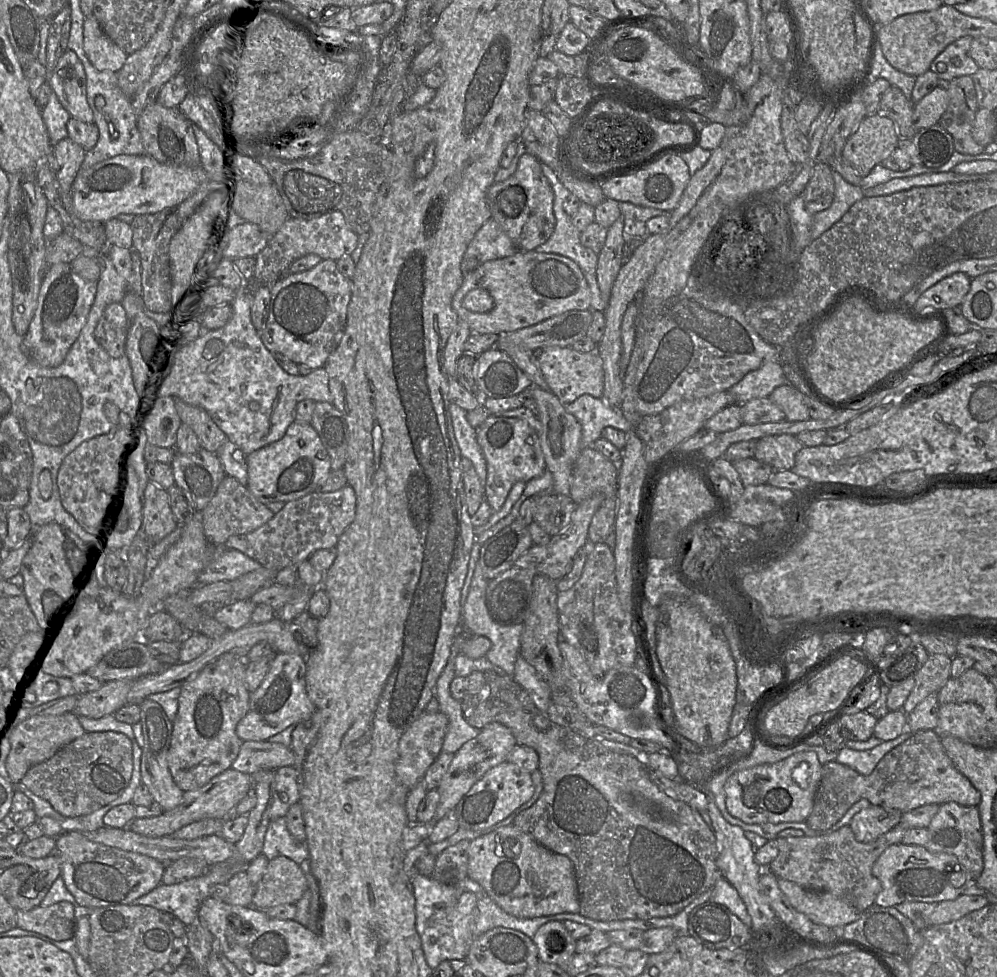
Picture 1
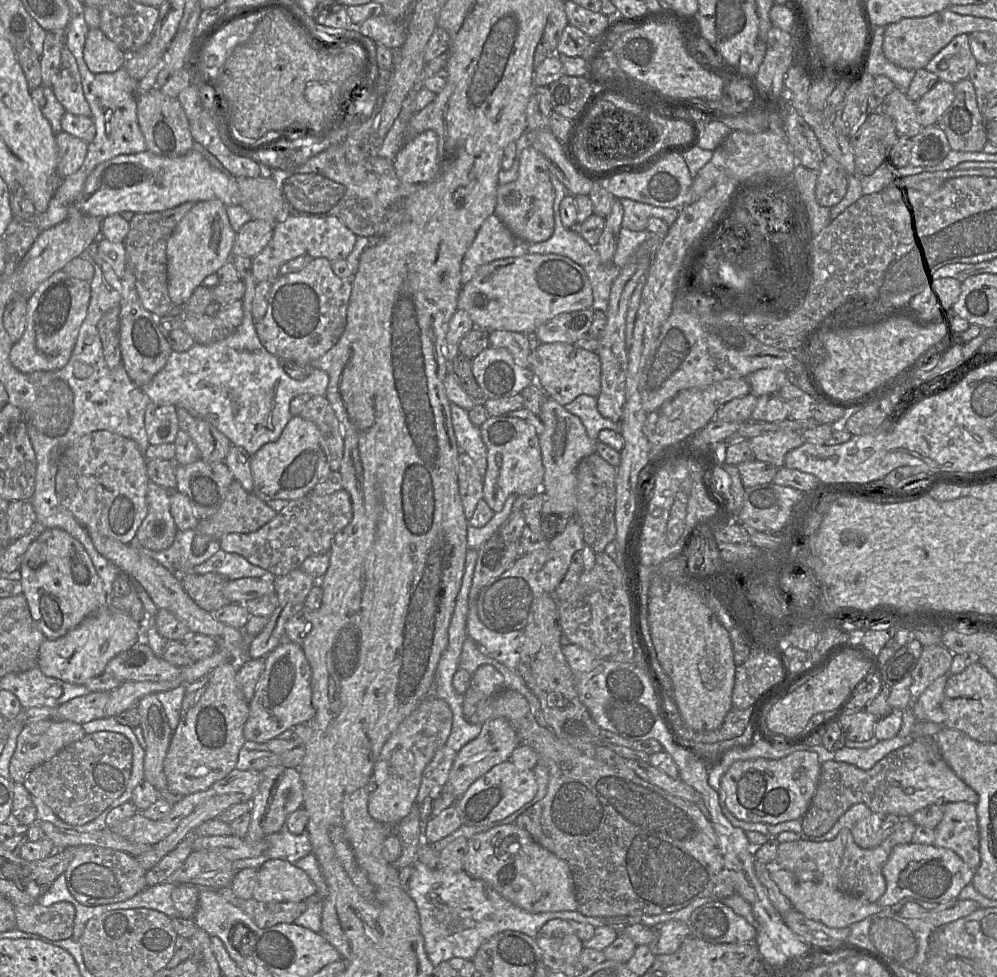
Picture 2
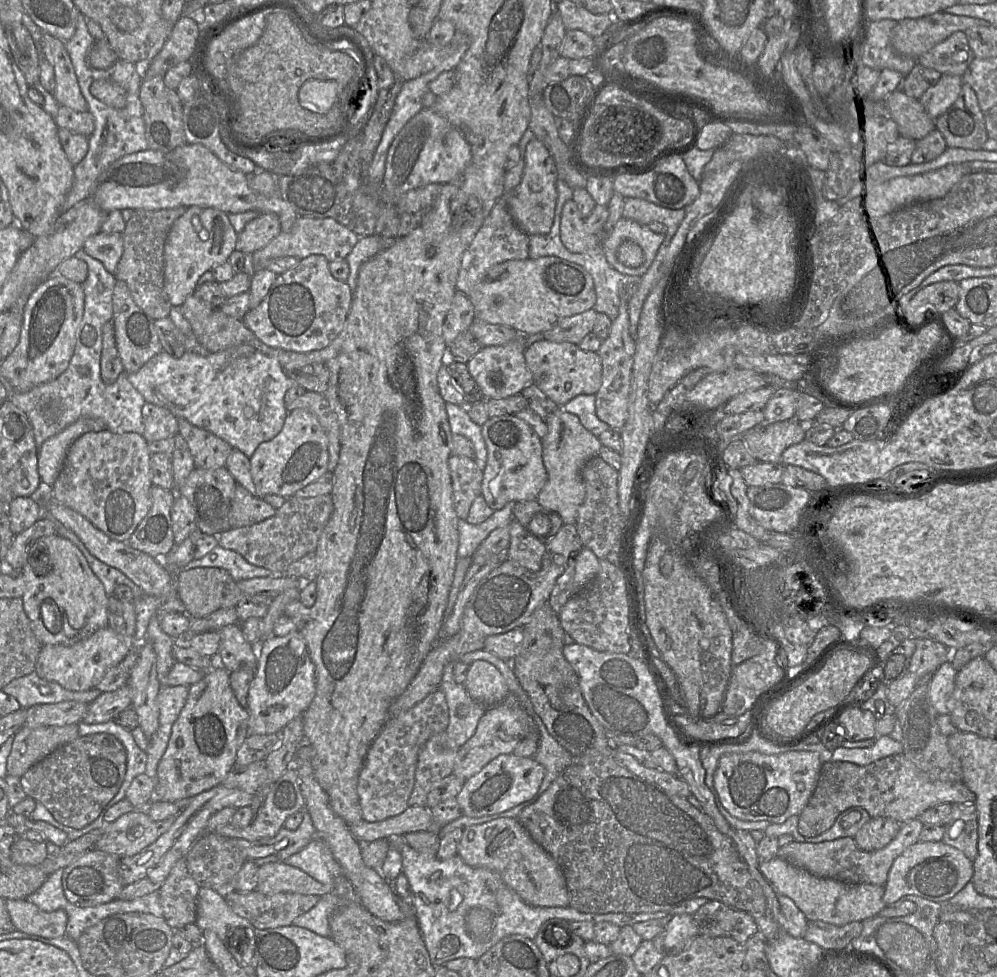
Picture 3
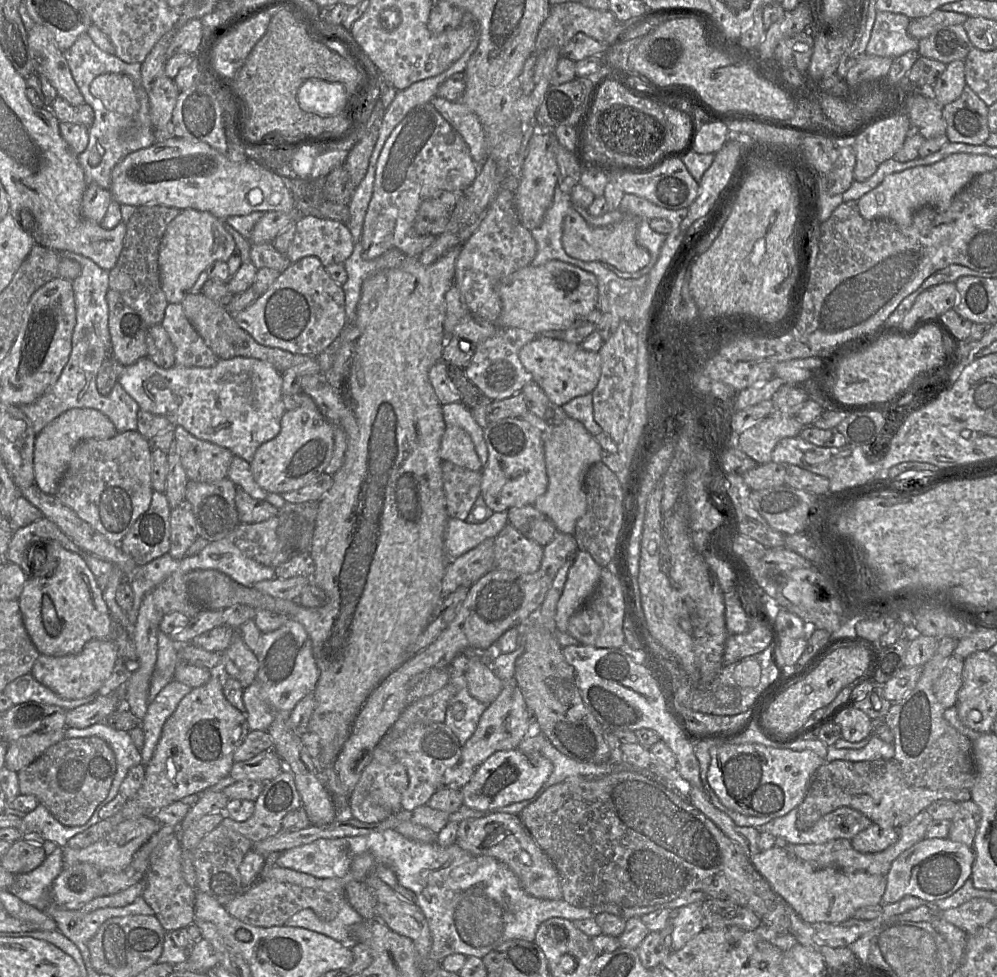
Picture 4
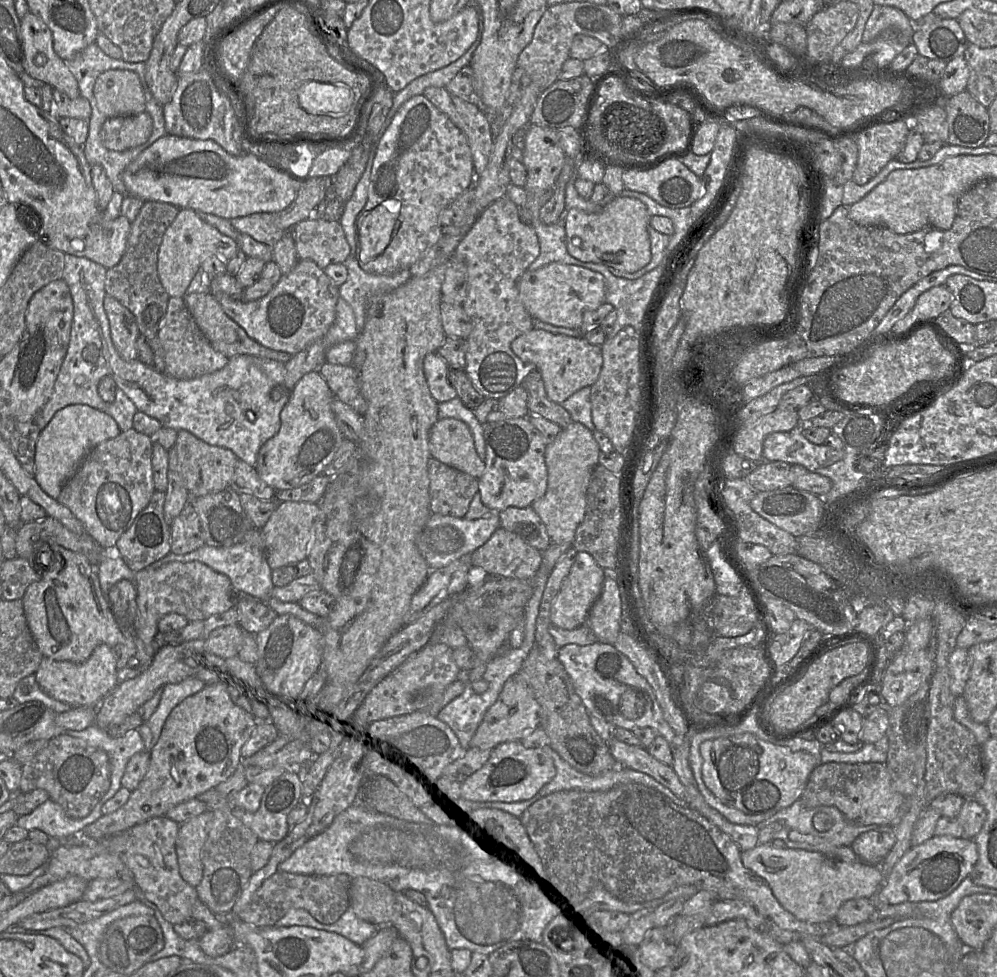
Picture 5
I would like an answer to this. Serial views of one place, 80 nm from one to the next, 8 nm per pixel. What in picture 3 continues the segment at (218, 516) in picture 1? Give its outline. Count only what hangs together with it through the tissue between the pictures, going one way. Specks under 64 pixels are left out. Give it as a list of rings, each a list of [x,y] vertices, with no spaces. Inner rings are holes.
[[[236,485],[231,499],[228,523],[230,528],[250,526],[259,523],[276,513],[276,508],[254,496],[243,486]]]

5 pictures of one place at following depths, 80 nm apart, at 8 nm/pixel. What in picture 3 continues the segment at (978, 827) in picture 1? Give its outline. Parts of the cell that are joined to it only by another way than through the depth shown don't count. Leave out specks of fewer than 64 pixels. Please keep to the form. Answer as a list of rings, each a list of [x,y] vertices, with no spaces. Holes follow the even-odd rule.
[[[974,803],[952,804],[951,818],[944,826],[943,843],[960,850],[968,859],[974,861],[978,853],[978,813]]]

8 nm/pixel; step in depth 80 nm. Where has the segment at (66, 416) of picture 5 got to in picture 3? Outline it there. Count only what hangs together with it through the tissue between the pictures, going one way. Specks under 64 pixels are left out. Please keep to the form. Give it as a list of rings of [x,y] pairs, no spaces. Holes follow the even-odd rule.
[[[81,417],[57,435],[47,439],[38,451],[38,474],[41,483],[53,486],[57,480],[69,447],[81,435],[87,432],[106,430],[101,419]]]

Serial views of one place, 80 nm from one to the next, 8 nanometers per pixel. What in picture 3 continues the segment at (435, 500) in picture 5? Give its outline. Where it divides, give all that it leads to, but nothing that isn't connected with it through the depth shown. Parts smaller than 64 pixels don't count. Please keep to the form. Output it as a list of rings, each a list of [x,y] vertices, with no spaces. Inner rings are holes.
[[[458,455],[449,457],[448,467],[452,481],[454,509],[459,519],[466,521],[473,501],[481,495],[483,471],[474,459]]]

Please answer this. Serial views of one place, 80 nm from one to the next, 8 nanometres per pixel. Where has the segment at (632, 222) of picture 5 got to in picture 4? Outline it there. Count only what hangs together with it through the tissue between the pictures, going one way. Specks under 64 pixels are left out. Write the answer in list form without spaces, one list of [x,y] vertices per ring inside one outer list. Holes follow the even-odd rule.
[[[570,207],[563,222],[563,248],[569,256],[582,261],[598,261],[612,265],[622,272],[636,272],[650,262],[648,249],[636,240],[636,232],[641,219],[647,218],[624,214],[624,217],[617,223],[600,227],[592,226],[574,207]]]

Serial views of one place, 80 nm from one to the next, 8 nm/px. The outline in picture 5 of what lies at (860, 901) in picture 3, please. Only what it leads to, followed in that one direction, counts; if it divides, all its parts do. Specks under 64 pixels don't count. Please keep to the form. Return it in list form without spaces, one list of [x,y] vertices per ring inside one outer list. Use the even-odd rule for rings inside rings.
[[[772,842],[757,844],[753,849],[742,851],[741,859],[747,868],[766,880],[774,896],[787,911],[799,920],[811,923],[835,920],[839,908],[850,899],[871,899],[879,892],[886,878],[879,865],[868,864],[863,861],[835,860],[818,851],[792,849],[787,846],[777,848],[772,845]]]

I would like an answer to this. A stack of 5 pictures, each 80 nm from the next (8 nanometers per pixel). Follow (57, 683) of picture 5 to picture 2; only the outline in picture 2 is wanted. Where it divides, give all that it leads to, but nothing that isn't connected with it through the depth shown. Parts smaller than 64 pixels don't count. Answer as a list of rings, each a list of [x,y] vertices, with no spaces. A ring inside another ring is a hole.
[[[104,608],[84,619],[58,639],[44,639],[39,648],[37,667],[48,677],[83,685],[99,676],[109,661],[142,639],[141,624],[132,617]]]

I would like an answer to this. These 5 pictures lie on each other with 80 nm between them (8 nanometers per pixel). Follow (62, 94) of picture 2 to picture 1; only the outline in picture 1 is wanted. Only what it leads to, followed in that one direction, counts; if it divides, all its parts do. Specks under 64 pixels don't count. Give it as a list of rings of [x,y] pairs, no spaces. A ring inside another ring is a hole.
[[[67,50],[63,54],[54,70],[49,72],[47,83],[71,118],[94,122],[86,96],[84,67],[73,51]]]

